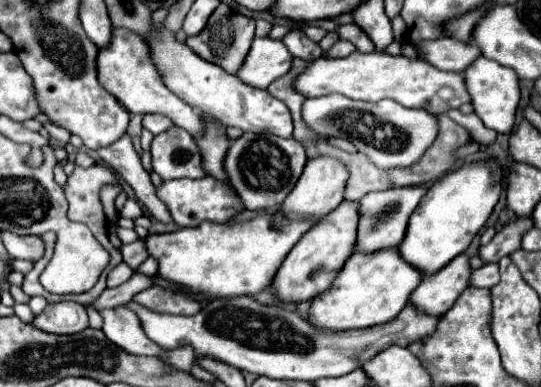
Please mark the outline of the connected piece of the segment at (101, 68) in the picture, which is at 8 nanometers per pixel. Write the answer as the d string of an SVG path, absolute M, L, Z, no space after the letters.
M112 31L112 43L110 47L98 51L98 79L104 89L108 89L130 113L160 113L172 119L176 127L186 129L192 137L202 135L206 129L206 121L202 115L198 115L190 105L186 105L182 99L178 99L160 77L160 71L156 69L156 63L152 61L152 49L150 45L140 39L140 35L128 35L128 31Z

